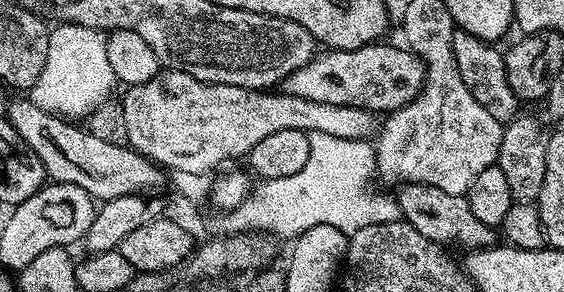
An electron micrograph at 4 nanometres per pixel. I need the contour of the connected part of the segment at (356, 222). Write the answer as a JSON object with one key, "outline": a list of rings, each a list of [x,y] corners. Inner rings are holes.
{"outline":[[[309,134],[311,155],[303,171],[283,179],[262,180],[249,198],[234,209],[215,211],[206,221],[207,235],[212,238],[236,233],[260,233],[296,239],[315,226],[331,226],[351,235],[375,223],[402,220],[392,196],[369,189],[377,173],[377,151],[372,140],[335,139],[335,135]]]}

